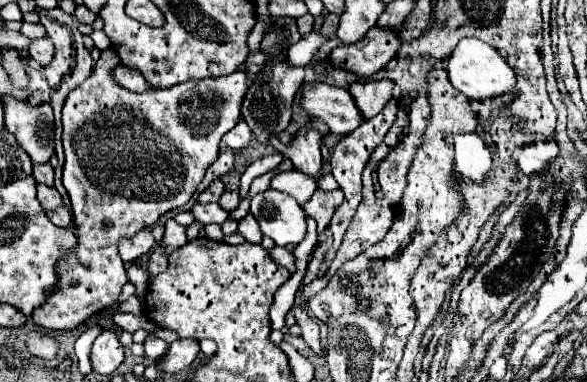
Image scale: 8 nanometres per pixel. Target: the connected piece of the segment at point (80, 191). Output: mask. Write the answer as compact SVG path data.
M113 48L103 50L91 76L67 96L63 106L63 186L71 200L77 246L69 254L63 254L57 264L57 290L33 312L33 322L45 330L77 328L91 314L117 302L127 282L125 264L117 256L119 240L155 224L161 214L181 208L191 200L205 170L217 160L221 136L229 132L241 116L241 102L247 92L247 72L243 68L231 76L189 80L165 90L145 90L137 94L113 82L111 68L115 68L117 62L119 56Z

